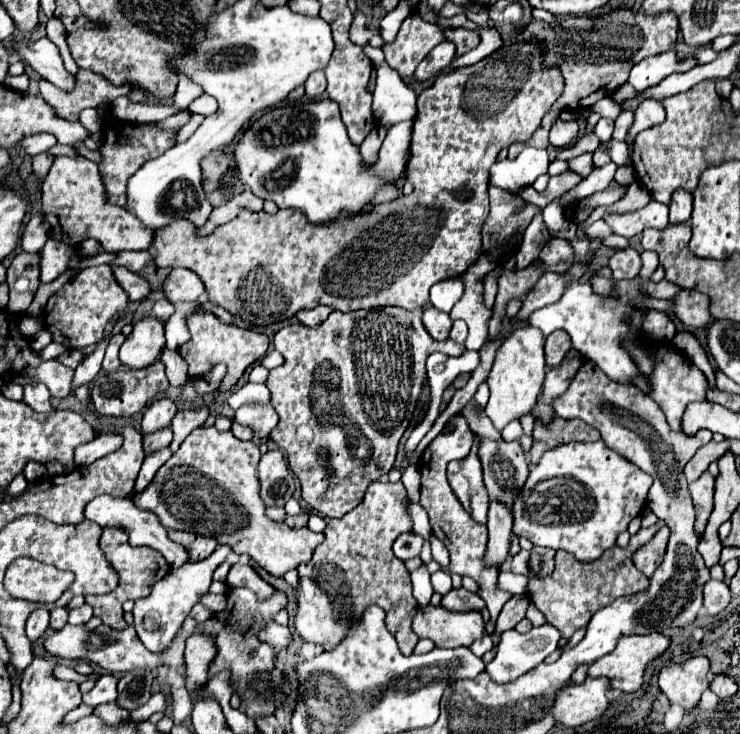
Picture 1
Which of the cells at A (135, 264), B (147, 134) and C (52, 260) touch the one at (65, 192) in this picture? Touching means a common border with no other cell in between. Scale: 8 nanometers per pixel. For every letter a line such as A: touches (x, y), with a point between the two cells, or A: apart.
A: touches (132, 250)
B: touches (106, 191)
C: touches (63, 241)

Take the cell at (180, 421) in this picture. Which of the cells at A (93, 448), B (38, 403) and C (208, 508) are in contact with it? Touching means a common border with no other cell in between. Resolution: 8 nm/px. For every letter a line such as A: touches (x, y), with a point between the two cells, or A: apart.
A: apart
B: apart
C: touches (187, 436)

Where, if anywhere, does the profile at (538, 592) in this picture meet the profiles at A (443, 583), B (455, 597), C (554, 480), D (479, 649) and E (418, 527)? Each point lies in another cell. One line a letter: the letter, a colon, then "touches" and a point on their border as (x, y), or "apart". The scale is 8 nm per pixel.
A: apart
B: apart
C: touches (584, 561)
D: apart
E: apart

